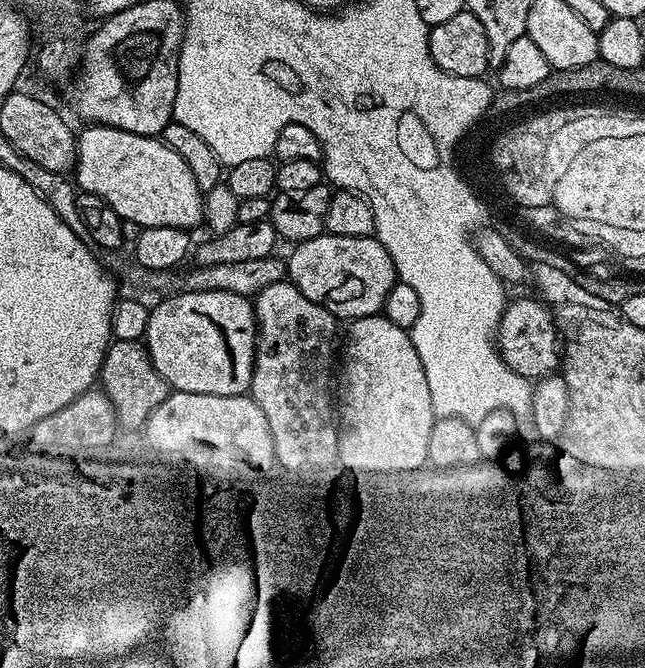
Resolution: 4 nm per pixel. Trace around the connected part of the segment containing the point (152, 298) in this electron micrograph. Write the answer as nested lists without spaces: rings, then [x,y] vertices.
[[[273,254],[261,260],[197,265],[193,267],[194,270],[186,273],[182,278],[176,276],[177,273],[172,270],[156,272],[135,262],[129,262],[123,268],[121,276],[118,276],[118,292],[123,299],[139,302],[149,310],[156,308],[166,297],[177,291],[226,290],[251,297],[266,286],[285,279],[286,264],[278,257],[279,255]]]

